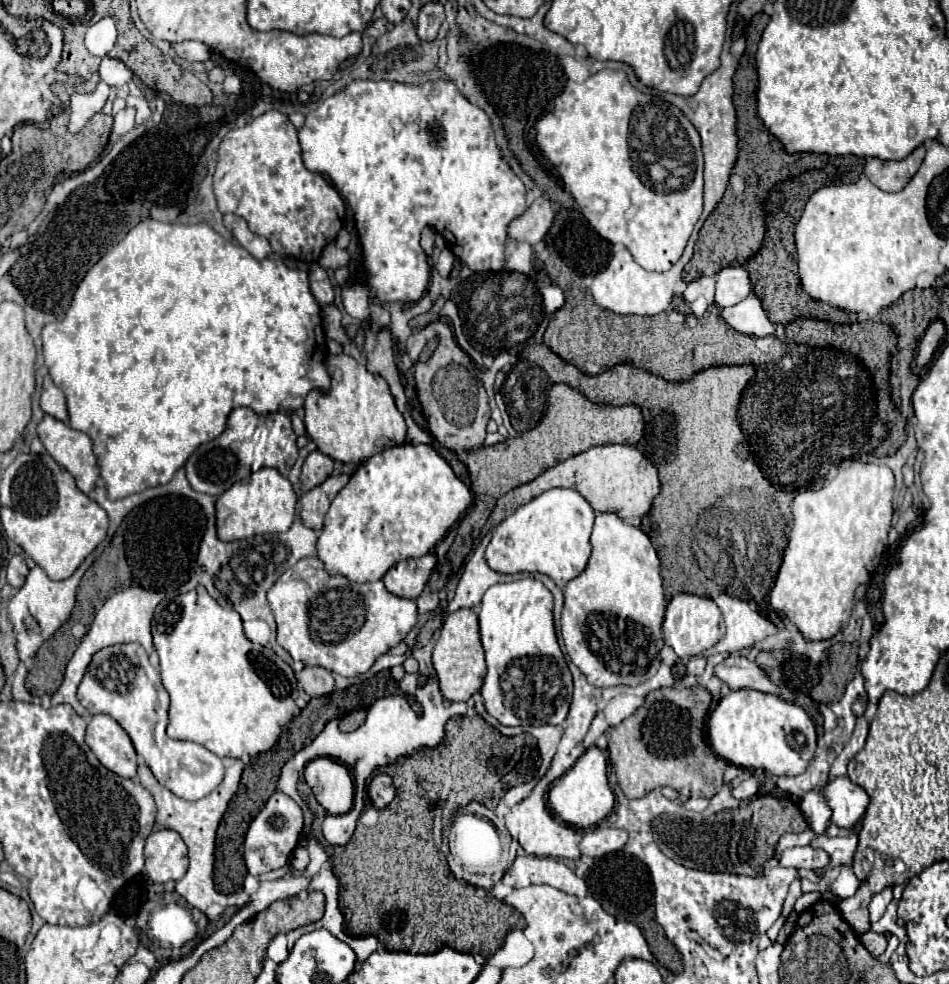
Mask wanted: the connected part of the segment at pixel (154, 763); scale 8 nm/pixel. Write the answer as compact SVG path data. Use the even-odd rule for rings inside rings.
M118 644L96 652L78 686L78 700L92 714L112 716L126 730L136 754L144 758L156 780L176 796L184 800L200 800L222 782L224 764L216 754L200 744L172 740L166 734L168 692L140 644Z

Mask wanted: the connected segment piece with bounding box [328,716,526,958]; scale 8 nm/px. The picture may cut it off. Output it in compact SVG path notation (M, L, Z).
M454 716L446 722L446 736L442 740L444 744L436 746L436 748L422 748L418 752L414 752L412 756L400 756L398 760L394 760L388 768L388 774L392 776L394 780L394 786L396 786L396 798L392 800L392 804L384 810L380 810L380 818L374 826L364 826L362 822L358 822L358 828L354 832L354 838L352 842L348 842L346 846L336 846L336 848L330 848L330 860L332 860L332 866L334 866L334 874L338 876L338 882L340 882L340 910L344 914L344 928L350 936L376 936L380 940L380 944L386 948L386 950L402 950L402 952L410 952L410 954L434 954L438 952L442 946L450 946L458 952L466 952L466 954L474 954L474 956L482 956L482 958L490 958L502 944L504 944L504 936L514 930L514 928L524 928L526 922L522 918L522 914L518 910L514 910L512 906L496 900L490 892L486 894L482 888L472 888L468 886L464 880L458 880L454 878L454 874L450 872L448 868L448 862L446 856L441 852L441 844L443 839L444 827L448 827L452 822L452 816L458 808L466 806L472 801L477 801L484 804L489 809L495 809L501 798L505 794L505 789L501 782L502 776L506 776L512 771L520 760L520 754L522 754L522 748L524 748L524 736L514 736L514 738L506 738L502 736L494 726L490 726L484 718L480 716Z

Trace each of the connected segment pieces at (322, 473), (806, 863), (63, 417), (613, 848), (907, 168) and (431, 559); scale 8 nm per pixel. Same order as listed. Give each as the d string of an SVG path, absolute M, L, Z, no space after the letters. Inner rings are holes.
M318 450L310 452L308 458L304 460L304 466L302 466L302 474L300 474L300 484L302 484L302 490L308 492L312 490L314 486L322 484L330 472L334 468L334 460Z
M802 846L802 848L790 848L780 856L780 866L794 866L794 868L808 868L814 872L826 870L830 866L830 856L820 850L820 848L812 848L812 846Z
M50 376L44 378L44 390L42 390L42 398L40 398L40 408L44 410L44 414L50 414L52 418L56 418L60 422L68 420L68 408L66 408L64 392L54 386Z
M598 826L594 830L588 830L580 842L580 852L586 856L602 858L606 854L622 850L622 846L628 840L628 832L614 828L614 826Z
M918 146L908 158L898 160L898 162L870 158L864 166L864 174L874 186L878 186L884 192L900 192L918 172L924 160L924 154L926 154L924 146Z
M426 554L420 558L410 558L410 560L398 562L396 566L392 566L384 574L382 582L384 582L386 590L392 592L394 596L414 600L424 590L434 564L436 564L434 554Z

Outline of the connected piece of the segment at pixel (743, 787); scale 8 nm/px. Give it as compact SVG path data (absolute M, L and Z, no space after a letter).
M750 776L748 780L744 780L740 786L736 786L736 788L732 790L732 796L734 796L734 798L738 798L738 800L752 798L752 796L758 792L758 788L760 788L758 780L756 780L754 776Z

